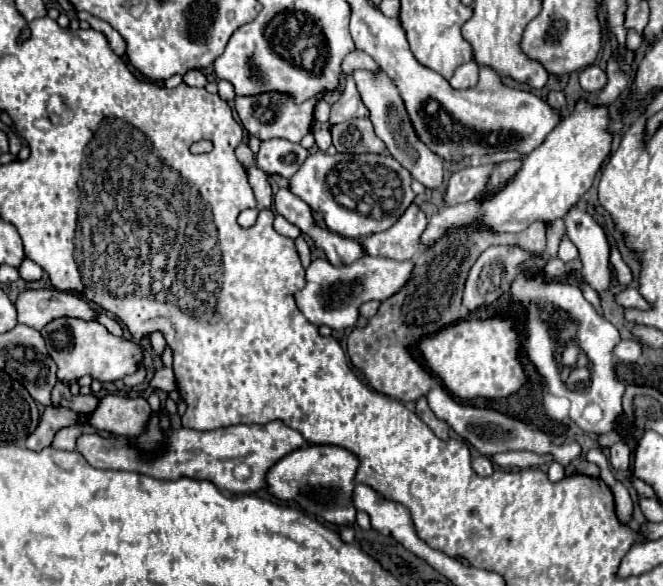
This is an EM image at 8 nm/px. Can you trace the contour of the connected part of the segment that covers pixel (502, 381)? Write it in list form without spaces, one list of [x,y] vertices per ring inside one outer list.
[[[511,319],[457,321],[431,337],[423,337],[417,349],[429,371],[459,399],[501,399],[509,397],[525,383],[525,373],[519,363],[519,341]]]

